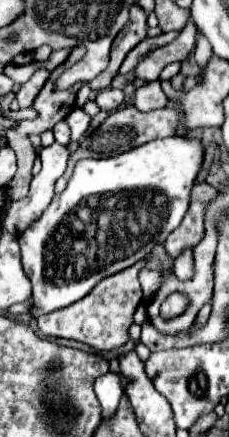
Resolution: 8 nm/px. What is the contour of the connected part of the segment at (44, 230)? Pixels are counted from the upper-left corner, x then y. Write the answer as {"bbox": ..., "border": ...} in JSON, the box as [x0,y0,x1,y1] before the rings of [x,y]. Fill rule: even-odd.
{"bbox":[18,136,204,312],"border":[[[170,136],[164,140],[152,140],[112,158],[78,160],[64,192],[56,194],[44,214],[18,236],[22,266],[32,282],[32,312],[52,312],[70,306],[84,298],[96,282],[144,260],[152,246],[164,242],[166,236],[178,228],[188,210],[190,190],[202,166],[202,154],[204,150],[198,140]]]}

